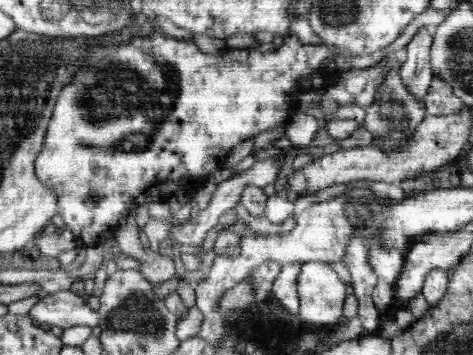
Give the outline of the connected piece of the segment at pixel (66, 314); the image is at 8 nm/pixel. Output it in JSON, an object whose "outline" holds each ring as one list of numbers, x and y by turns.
{"outline":[[57,291,41,297,26,315,35,325,49,324,66,329,74,326,97,326,101,315,95,303,85,303,79,293]]}

